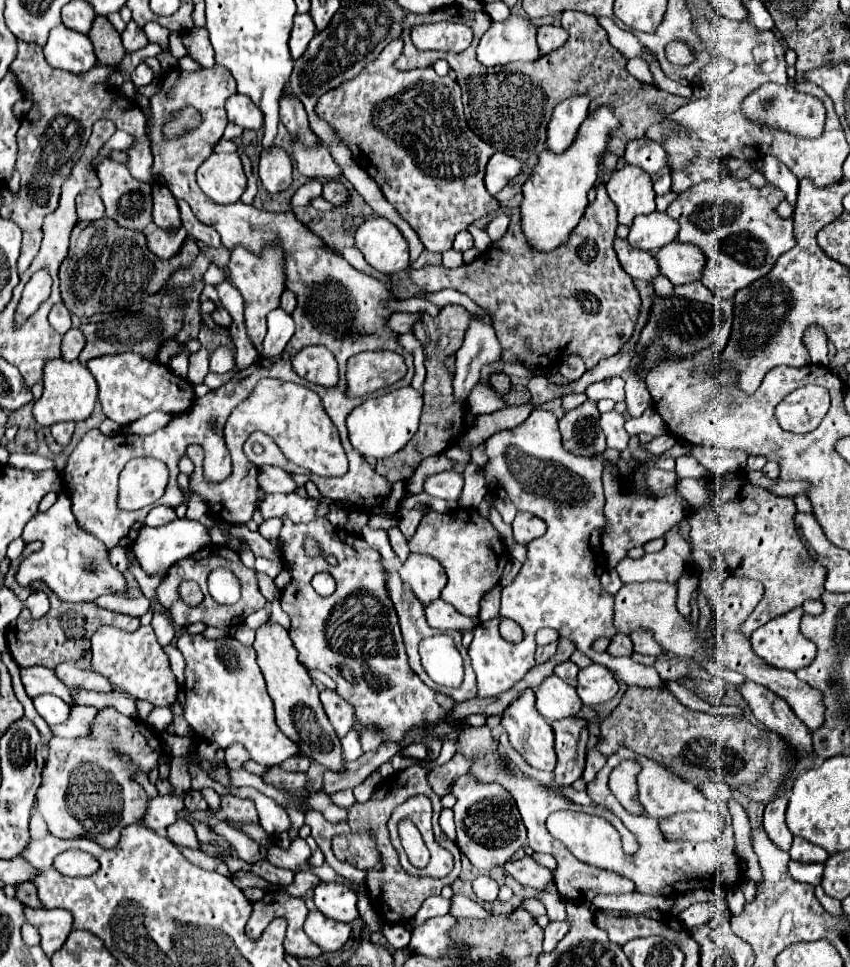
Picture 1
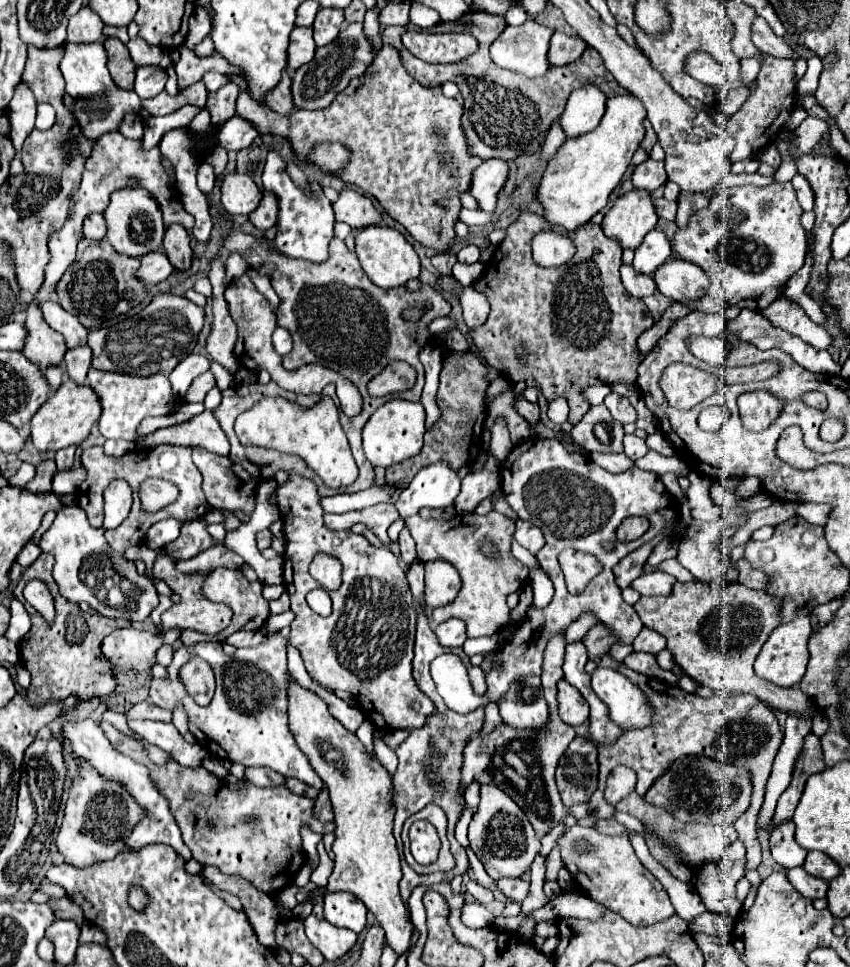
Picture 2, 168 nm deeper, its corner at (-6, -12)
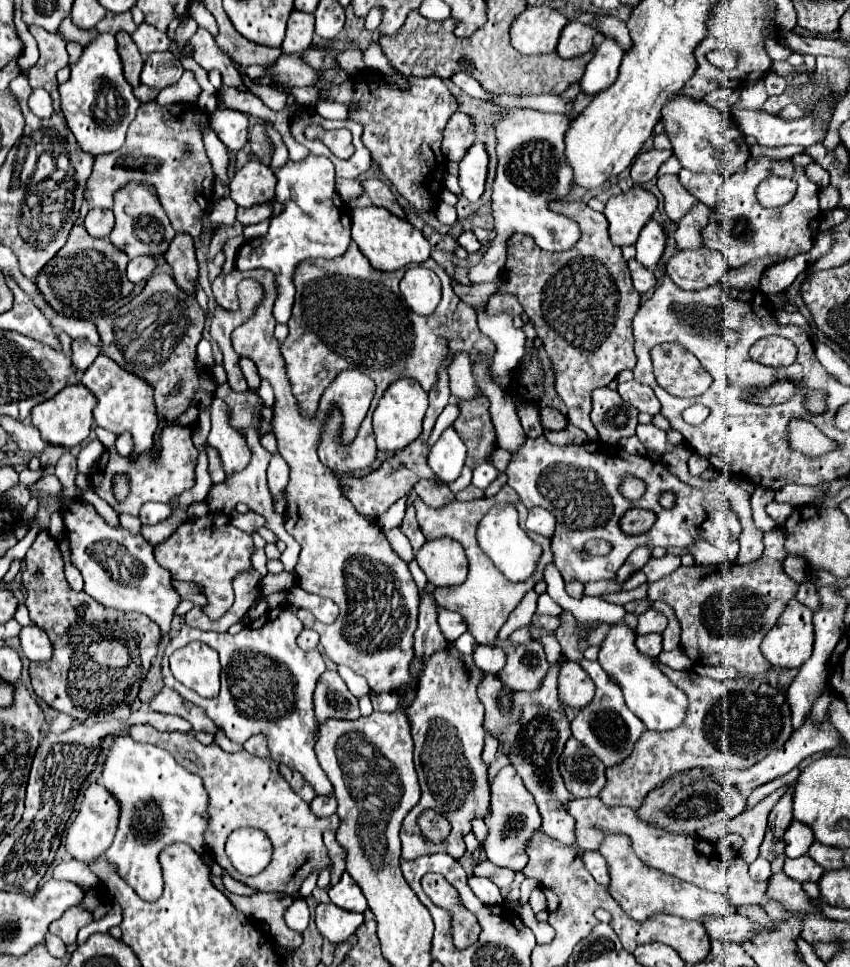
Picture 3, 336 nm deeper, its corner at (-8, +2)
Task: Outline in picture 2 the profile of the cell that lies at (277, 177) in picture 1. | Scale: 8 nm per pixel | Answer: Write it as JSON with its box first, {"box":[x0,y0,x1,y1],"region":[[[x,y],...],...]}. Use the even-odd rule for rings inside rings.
{"box":[249,191,277,231],"region":[[[265,191],[261,205],[257,207],[257,211],[253,211],[253,213],[249,215],[249,221],[251,221],[259,231],[267,231],[269,227],[273,227],[273,223],[277,221],[277,199],[273,199],[273,197]]]}

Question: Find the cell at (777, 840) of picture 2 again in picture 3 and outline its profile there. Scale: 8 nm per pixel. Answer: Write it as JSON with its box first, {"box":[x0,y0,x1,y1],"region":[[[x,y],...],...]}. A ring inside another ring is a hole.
{"box":[783,821,815,859],"region":[[[793,821],[787,827],[783,841],[785,841],[785,855],[793,859],[793,857],[805,855],[807,849],[811,847],[811,843],[815,841],[815,837],[807,825],[803,825],[801,821]]]}

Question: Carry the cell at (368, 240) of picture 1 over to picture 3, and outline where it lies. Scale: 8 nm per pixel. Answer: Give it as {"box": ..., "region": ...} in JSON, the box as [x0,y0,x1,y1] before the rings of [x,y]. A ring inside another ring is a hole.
{"box":[351,207,431,271],"region":[[[381,207],[355,209],[351,213],[351,237],[357,243],[359,251],[379,271],[397,271],[413,261],[423,263],[425,259],[429,259],[431,253],[431,245],[419,229],[415,229],[409,221],[399,219]]]}

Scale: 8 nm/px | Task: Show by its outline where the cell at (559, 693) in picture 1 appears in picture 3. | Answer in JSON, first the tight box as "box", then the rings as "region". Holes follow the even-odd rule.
{"box":[559,661,595,709],"region":[[[563,661],[559,673],[559,701],[563,705],[583,709],[593,697],[595,685],[575,661]]]}

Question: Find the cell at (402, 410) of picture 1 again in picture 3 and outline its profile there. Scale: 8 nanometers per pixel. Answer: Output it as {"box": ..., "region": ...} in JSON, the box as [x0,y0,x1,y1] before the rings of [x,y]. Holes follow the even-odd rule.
{"box":[373,379,429,453],"region":[[[399,379],[395,381],[381,397],[375,413],[373,413],[373,433],[377,441],[379,451],[397,453],[407,447],[407,443],[413,443],[419,433],[423,431],[423,415],[429,406],[428,393],[423,391],[417,381],[411,379]]]}

